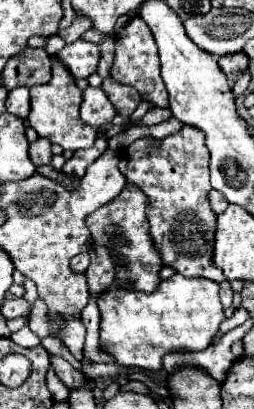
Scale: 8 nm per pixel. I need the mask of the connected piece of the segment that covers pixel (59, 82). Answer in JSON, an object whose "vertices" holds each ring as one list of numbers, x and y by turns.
{"vertices":[[53,59,53,77,45,85,35,85,31,87,31,111,29,111,29,125,39,133,39,137,49,139,51,143,67,149,67,151,77,151,77,149,89,149,95,139,99,137,95,127,85,125,79,119,79,105,81,105,81,89,75,85,75,79,67,75,67,69,63,63]]}

